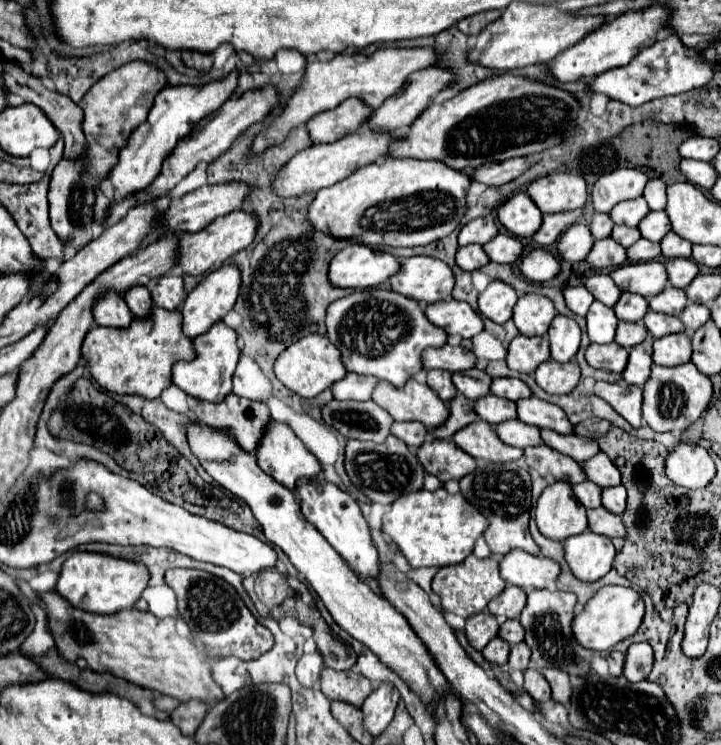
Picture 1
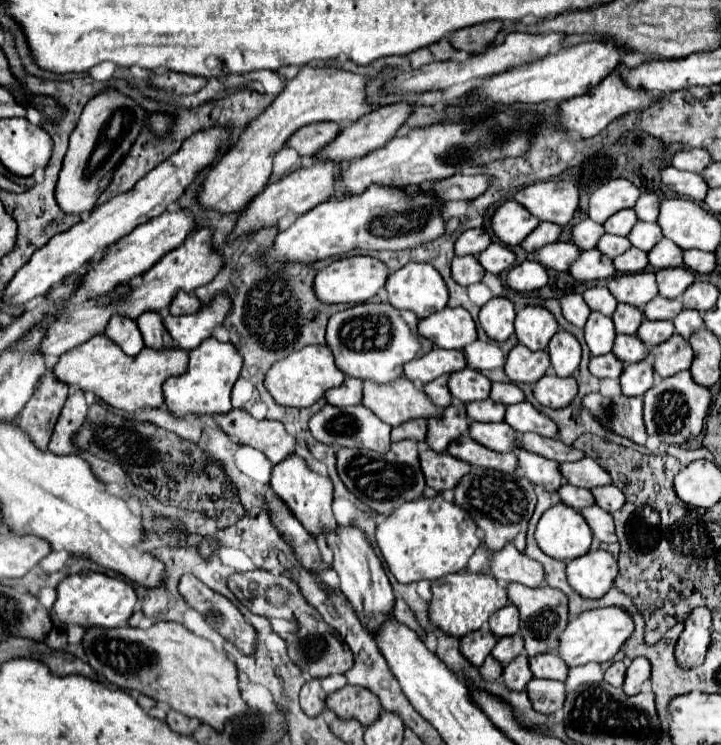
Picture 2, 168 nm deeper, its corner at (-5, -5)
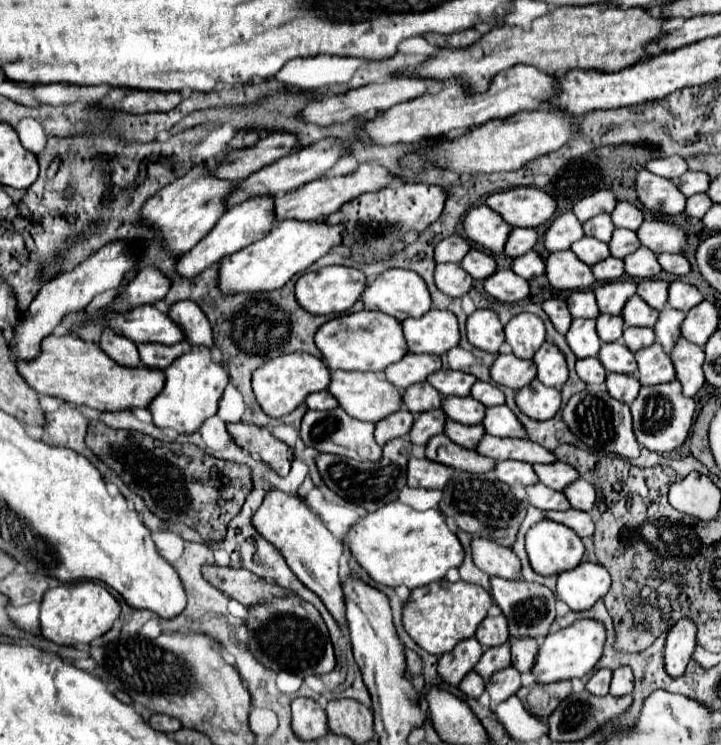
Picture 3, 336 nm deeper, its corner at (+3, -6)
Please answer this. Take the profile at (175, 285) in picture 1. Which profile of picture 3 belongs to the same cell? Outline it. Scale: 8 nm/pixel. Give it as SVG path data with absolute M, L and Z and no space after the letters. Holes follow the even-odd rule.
M178 301L170 307L168 315L184 331L184 341L188 345L200 345L200 347L208 347L208 349L214 347L212 327L196 303Z

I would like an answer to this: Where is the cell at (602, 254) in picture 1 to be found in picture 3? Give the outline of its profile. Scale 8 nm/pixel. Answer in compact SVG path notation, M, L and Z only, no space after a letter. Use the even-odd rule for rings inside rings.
M570 249L556 251L546 257L546 277L558 291L584 289L594 285L594 275L586 263L582 263Z

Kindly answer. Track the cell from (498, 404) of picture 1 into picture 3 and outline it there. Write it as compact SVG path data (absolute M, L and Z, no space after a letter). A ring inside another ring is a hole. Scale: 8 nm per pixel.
M444 397L442 399L442 409L446 411L446 417L450 417L456 423L462 425L478 425L484 419L486 407L478 403L472 397Z

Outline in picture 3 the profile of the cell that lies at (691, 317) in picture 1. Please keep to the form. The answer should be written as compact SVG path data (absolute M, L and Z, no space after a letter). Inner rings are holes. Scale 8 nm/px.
M668 307L668 309L660 311L660 317L658 317L656 325L654 325L654 333L656 333L656 341L662 345L662 349L666 353L670 353L674 343L678 341L680 323L682 323L684 317L686 317L686 313L678 311L678 309L670 309Z

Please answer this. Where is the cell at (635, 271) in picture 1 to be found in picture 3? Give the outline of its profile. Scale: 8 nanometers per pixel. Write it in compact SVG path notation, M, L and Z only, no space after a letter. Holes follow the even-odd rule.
M632 279L604 283L598 289L594 289L594 295L596 295L596 303L598 303L600 313L608 313L608 315L620 315L624 303L634 293L636 293L636 283Z

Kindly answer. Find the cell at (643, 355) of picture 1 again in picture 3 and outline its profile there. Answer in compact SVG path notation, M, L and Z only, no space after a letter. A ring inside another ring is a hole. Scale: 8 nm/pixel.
M608 373L606 375L606 387L608 387L608 393L622 401L622 403L632 403L640 391L640 383L638 379L630 377L630 375L620 375L620 373Z

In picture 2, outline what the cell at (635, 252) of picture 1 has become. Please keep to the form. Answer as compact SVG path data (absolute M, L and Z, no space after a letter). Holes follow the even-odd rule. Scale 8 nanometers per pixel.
M630 248L628 252L614 258L614 266L620 272L642 272L642 270L648 268L648 258L646 258L644 250Z

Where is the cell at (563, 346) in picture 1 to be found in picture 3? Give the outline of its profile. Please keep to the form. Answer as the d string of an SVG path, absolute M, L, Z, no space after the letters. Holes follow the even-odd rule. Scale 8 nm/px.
M546 341L538 353L534 355L534 363L538 367L538 379L546 385L546 387L554 387L560 389L566 379L568 379L568 369L566 369L566 359L564 355L558 351L556 345L552 345L550 341Z

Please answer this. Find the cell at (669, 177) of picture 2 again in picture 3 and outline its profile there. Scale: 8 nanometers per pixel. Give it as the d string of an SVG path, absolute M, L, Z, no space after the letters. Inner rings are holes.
M646 169L636 175L636 199L654 217L680 215L686 207L686 197L678 191L674 181L652 175Z

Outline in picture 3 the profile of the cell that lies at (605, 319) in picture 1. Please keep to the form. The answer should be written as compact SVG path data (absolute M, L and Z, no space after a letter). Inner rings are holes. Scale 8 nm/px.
M574 319L568 333L566 333L566 343L572 349L572 353L594 353L598 355L600 351L600 341L598 333L594 327L594 319Z

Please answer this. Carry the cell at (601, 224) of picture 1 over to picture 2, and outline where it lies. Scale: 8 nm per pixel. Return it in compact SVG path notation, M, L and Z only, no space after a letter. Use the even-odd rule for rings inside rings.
M588 218L572 228L572 242L582 250L590 250L598 246L598 238L602 238L602 234L604 234L604 226Z

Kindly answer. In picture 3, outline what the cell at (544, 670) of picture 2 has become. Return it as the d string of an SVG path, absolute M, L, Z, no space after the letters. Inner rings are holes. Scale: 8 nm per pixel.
M508 639L510 643L510 651L512 651L512 665L520 671L520 673L528 673L530 667L534 665L536 653L538 653L538 643L536 639Z

